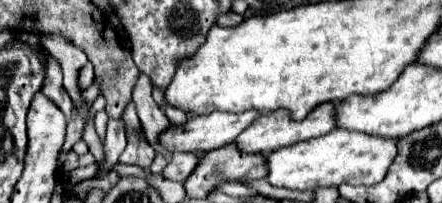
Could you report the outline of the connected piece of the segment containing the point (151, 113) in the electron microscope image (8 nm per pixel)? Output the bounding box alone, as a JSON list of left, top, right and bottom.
[133,74,169,152]

